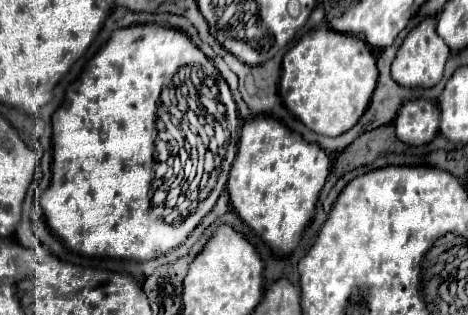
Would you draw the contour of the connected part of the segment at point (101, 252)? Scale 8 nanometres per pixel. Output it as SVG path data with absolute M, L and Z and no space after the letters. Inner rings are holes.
M132 25L112 33L110 41L88 63L86 71L74 81L64 97L60 109L52 115L52 143L54 163L52 181L40 197L46 221L50 229L74 251L86 257L120 257L132 261L150 261L166 255L174 247L186 241L192 229L202 217L216 205L218 193L214 191L206 201L198 203L194 215L172 227L170 223L156 219L150 213L150 185L154 179L154 144L157 138L156 111L160 105L160 93L166 79L184 65L206 67L210 59L188 39L186 33L160 27L160 25Z

